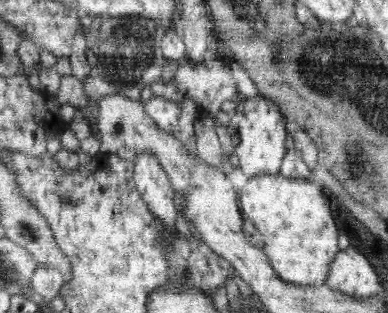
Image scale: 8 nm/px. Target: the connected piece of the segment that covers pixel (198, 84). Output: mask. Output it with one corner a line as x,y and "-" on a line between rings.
224,60
214,61
214,72
210,71
205,63
180,63
173,81
178,91
181,91
185,98
197,103
210,118
216,117
222,103
228,99
232,100
237,91
234,75

